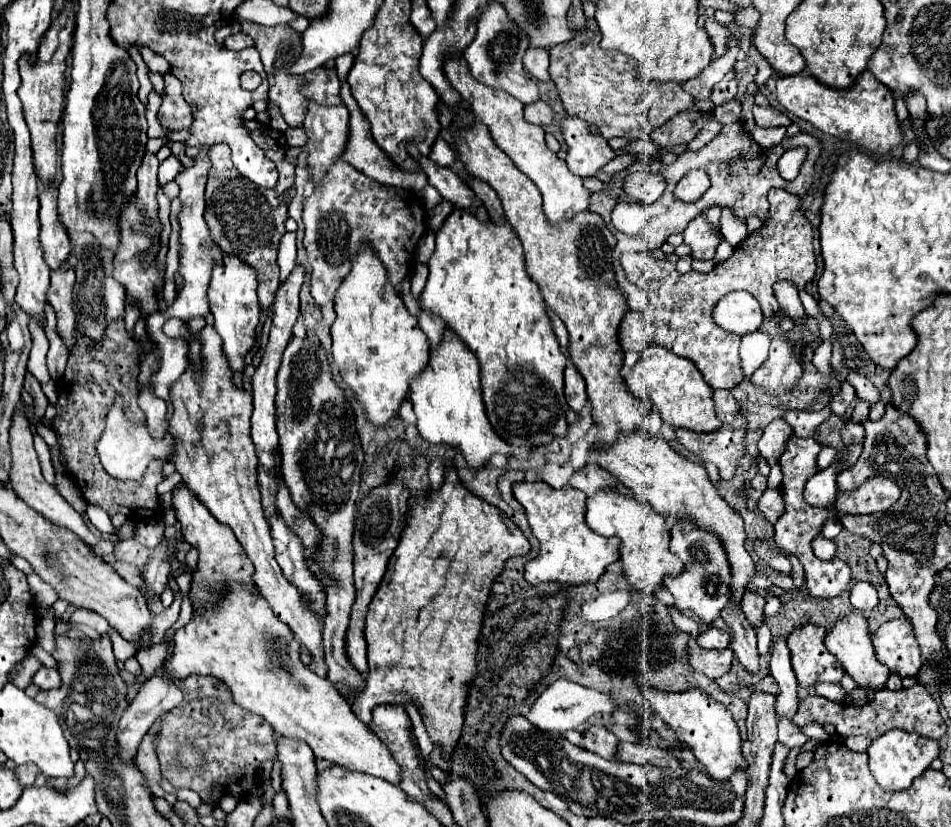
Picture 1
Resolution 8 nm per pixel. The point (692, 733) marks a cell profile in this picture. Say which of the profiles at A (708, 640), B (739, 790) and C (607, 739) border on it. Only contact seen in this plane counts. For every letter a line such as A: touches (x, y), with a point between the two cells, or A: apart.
A: apart
B: touches (737, 771)
C: apart

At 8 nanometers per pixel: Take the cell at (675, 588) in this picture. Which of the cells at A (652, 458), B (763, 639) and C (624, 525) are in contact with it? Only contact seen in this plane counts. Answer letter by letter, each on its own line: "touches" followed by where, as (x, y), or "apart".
A: touches (722, 552)
B: apart
C: touches (674, 556)

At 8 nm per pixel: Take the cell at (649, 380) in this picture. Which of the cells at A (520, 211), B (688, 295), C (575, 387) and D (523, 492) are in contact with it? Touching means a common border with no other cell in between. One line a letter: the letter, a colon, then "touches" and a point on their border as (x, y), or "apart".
A: touches (633, 394)
B: touches (683, 357)
C: apart
D: apart

